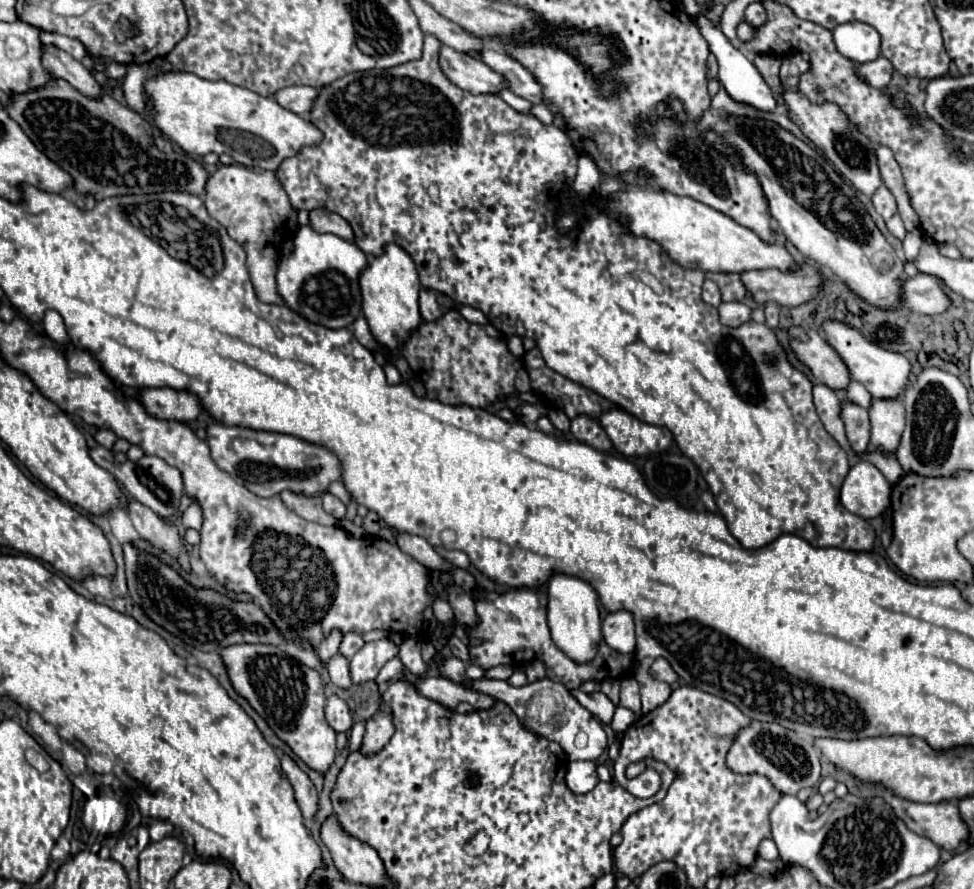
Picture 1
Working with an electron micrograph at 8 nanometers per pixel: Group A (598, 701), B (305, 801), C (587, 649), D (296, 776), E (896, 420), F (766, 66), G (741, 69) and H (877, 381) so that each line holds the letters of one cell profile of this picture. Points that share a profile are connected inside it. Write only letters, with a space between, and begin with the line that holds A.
A
B D
C
E
F
G
H

